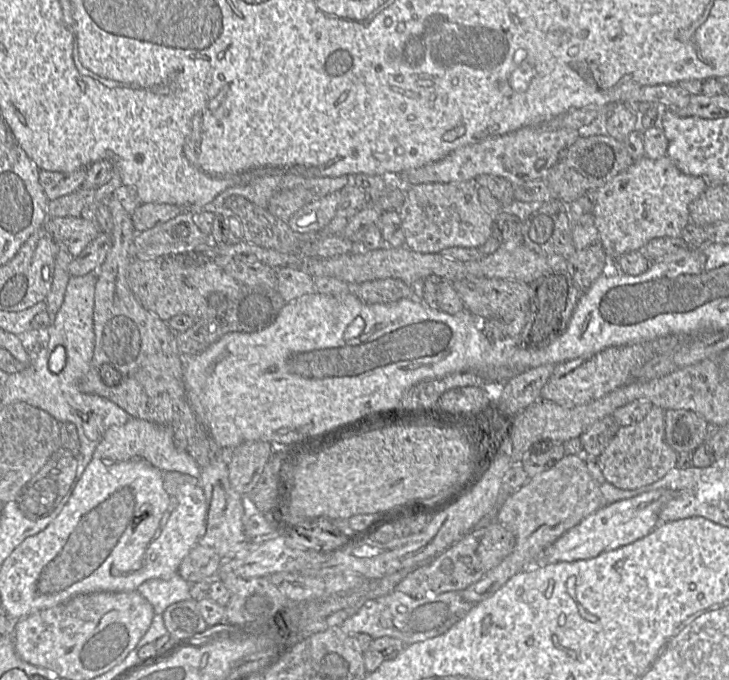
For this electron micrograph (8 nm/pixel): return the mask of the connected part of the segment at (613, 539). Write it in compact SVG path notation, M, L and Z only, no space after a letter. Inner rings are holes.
M658 489L607 504L584 518L547 547L539 556L537 564L587 560L631 544L647 536L659 524L659 512L670 498L669 491Z

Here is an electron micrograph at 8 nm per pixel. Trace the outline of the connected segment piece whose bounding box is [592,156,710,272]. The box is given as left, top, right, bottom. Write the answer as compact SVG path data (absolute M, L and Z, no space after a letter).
M644 156L595 190L592 215L599 242L608 257L607 272L621 272L615 266L615 259L623 253L639 251L651 239L681 237L690 222L689 205L709 185L701 177L682 173L668 156L655 160Z

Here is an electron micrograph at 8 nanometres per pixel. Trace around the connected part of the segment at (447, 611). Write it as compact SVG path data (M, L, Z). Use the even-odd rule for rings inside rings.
M394 590L387 595L366 601L339 627L348 634L366 633L373 639L391 636L411 645L446 633L467 615L473 605L465 601L458 591L412 597Z

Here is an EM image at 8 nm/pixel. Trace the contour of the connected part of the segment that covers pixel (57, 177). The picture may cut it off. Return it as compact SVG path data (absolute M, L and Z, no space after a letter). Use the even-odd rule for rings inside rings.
M81 167L73 172L39 170L39 183L48 200L60 198L78 190L83 184L88 167Z

